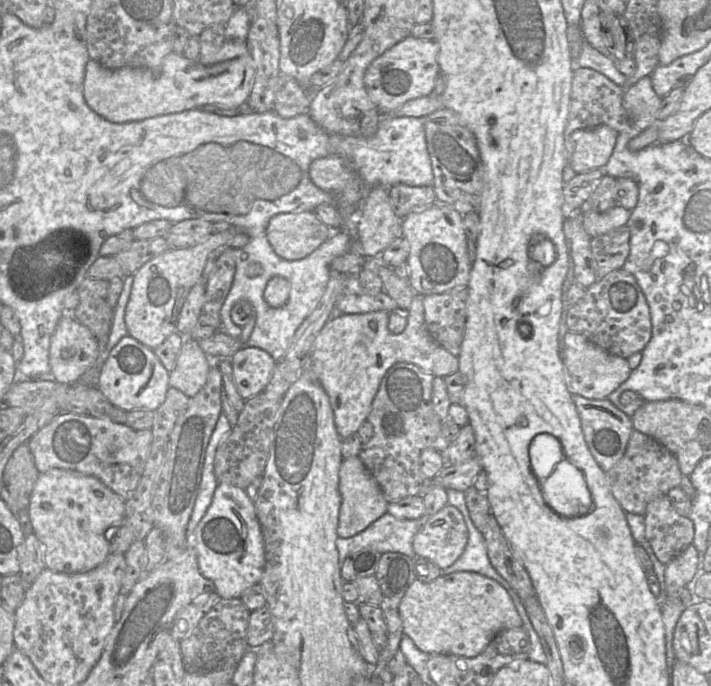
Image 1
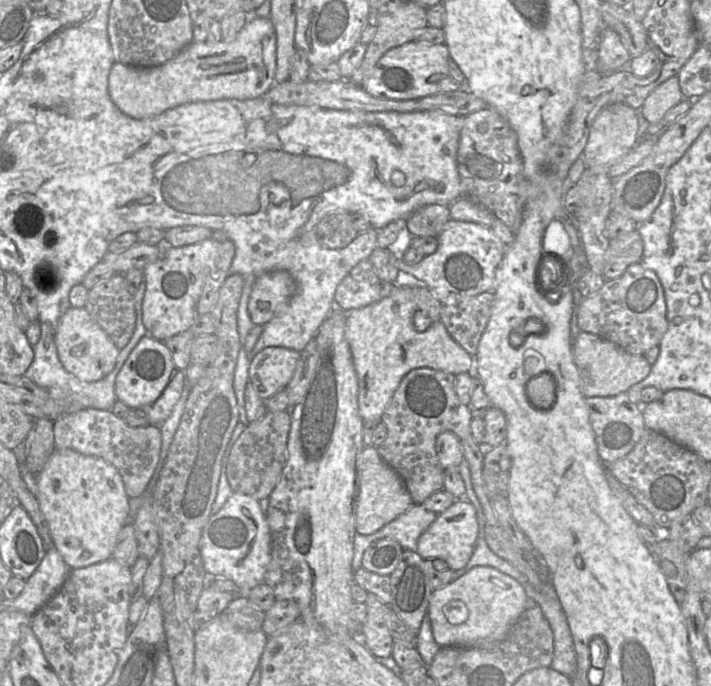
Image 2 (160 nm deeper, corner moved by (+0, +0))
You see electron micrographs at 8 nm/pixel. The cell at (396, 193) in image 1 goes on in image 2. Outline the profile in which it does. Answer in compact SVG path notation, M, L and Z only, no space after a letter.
M432 204L419 208L405 222L413 237L437 237L449 220L451 217L448 206Z

